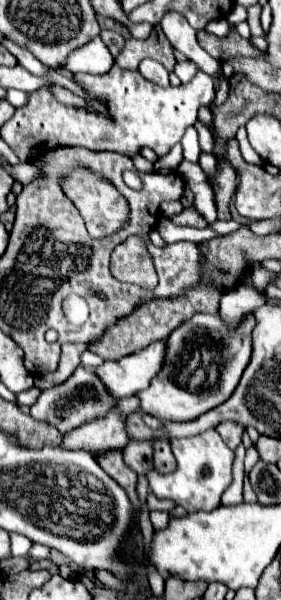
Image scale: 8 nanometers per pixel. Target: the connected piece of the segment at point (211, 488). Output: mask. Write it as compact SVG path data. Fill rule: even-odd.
M209 429L201 435L187 437L187 439L175 439L171 441L173 455L177 459L177 469L173 473L159 473L157 469L151 469L147 473L151 491L159 499L171 499L175 505L181 505L185 511L213 511L221 505L223 491L231 485L231 465L235 453L223 443L221 435L215 429Z

